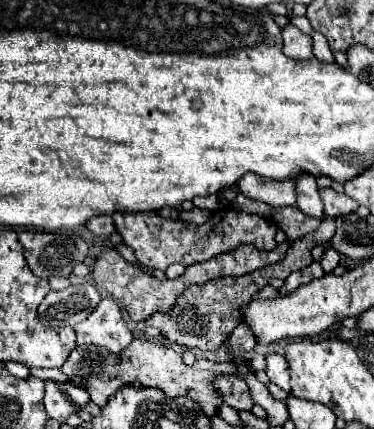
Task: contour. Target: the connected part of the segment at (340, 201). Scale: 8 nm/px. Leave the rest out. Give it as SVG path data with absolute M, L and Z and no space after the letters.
M332 188L320 190L320 196L324 200L324 212L326 212L326 216L332 216L332 218L356 212L356 208L358 208L356 200L348 198L346 194L338 194Z

